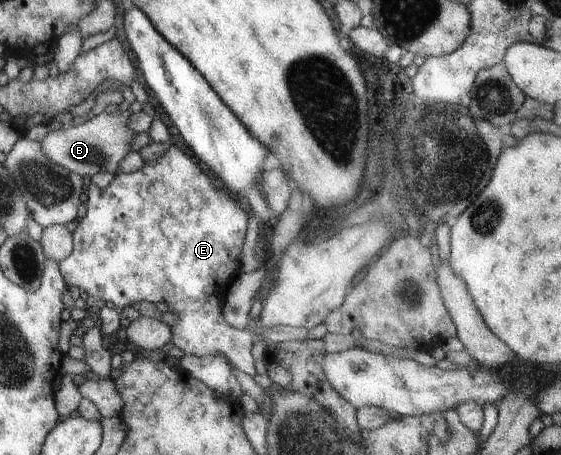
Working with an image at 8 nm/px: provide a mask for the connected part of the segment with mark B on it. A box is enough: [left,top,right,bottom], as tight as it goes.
[41,108,134,177]

